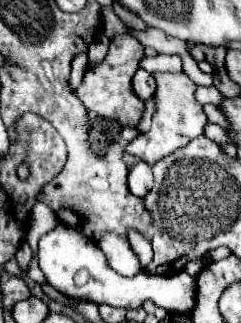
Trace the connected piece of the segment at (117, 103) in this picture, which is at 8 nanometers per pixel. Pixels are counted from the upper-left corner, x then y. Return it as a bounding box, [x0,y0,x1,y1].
[75,34,145,126]

